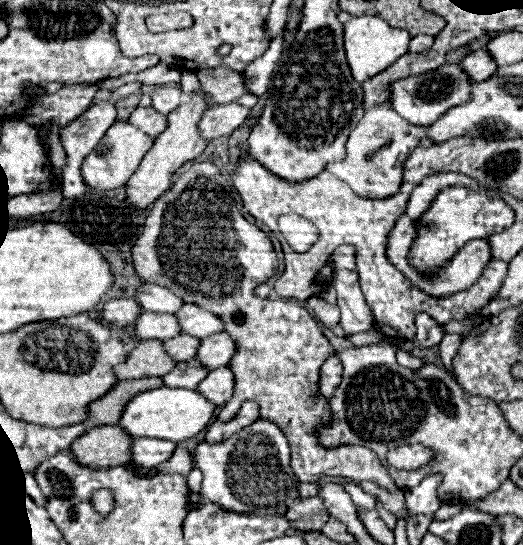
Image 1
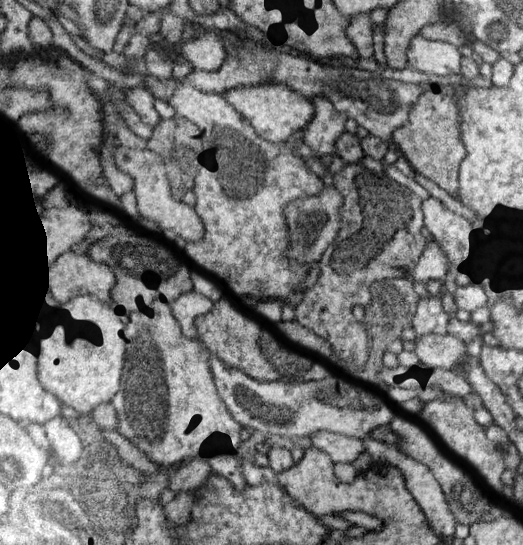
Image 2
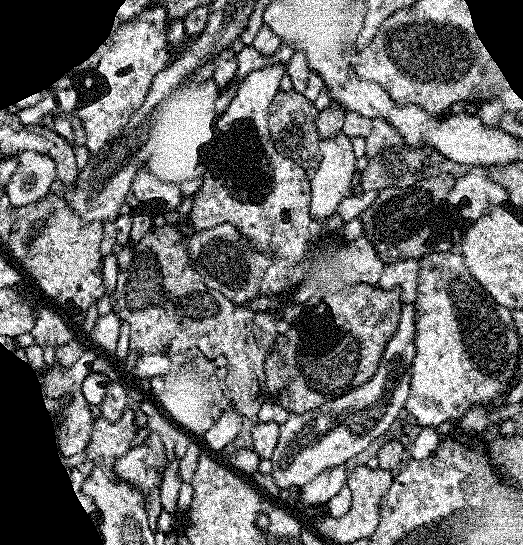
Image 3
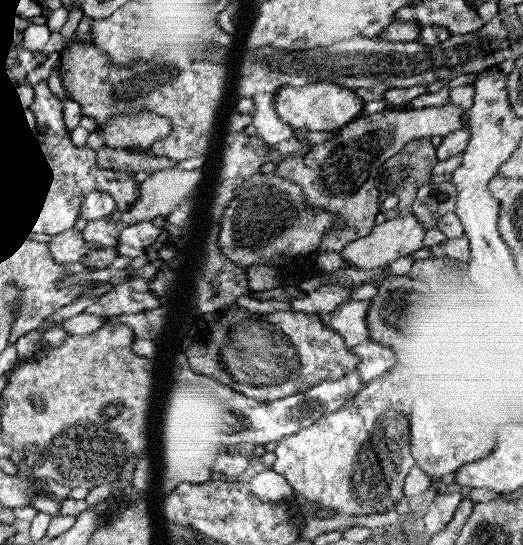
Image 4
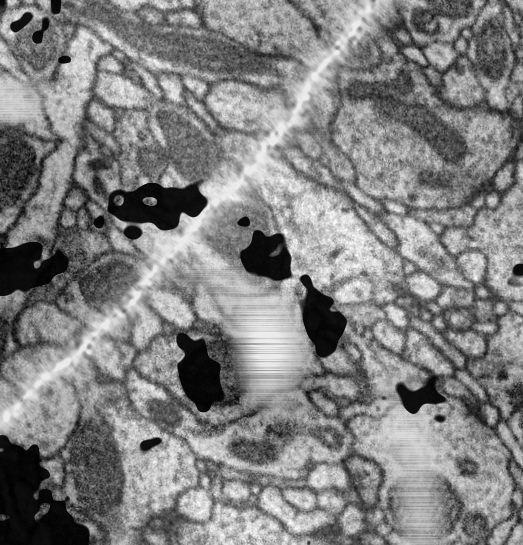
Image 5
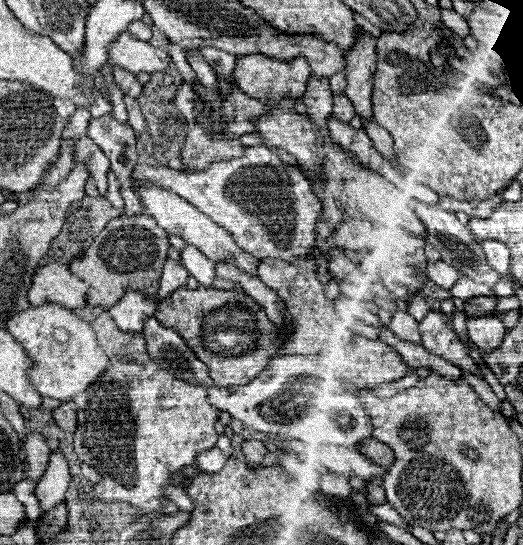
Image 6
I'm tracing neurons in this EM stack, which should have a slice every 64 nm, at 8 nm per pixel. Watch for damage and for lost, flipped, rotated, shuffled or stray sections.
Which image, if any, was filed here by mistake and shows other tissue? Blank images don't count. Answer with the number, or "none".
1

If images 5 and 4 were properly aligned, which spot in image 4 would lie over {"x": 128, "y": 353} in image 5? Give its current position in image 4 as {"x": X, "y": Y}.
{"x": 365, "y": 354}

